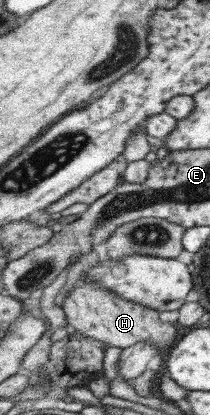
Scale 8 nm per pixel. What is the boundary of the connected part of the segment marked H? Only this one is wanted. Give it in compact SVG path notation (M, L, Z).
M79 280L66 295L64 312L70 329L120 349L131 348L137 342L154 342L161 354L166 355L166 348L170 348L178 336L174 323L162 322L156 309L126 299L100 283L84 283Z

